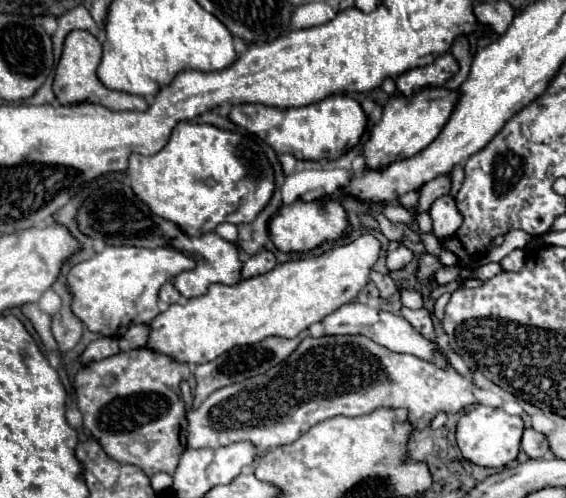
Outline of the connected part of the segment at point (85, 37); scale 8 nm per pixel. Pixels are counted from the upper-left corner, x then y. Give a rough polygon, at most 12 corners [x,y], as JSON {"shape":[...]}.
{"shape":[[74,30],[54,72],[60,104],[146,110],[142,96],[106,88],[96,68],[102,44]]}

